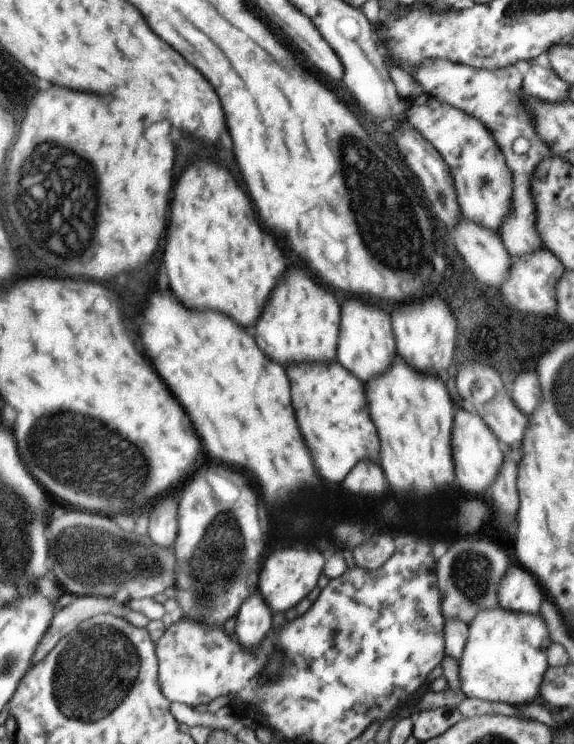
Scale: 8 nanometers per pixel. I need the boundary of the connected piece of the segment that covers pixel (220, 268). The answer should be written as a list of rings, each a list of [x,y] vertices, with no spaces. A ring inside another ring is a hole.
[[[197,160],[189,164],[175,182],[161,260],[165,264],[169,290],[175,292],[187,308],[217,308],[227,312],[233,320],[239,320],[243,326],[257,318],[269,290],[285,270],[281,252],[275,246],[273,236],[259,226],[247,194],[241,192],[235,178],[213,160]]]

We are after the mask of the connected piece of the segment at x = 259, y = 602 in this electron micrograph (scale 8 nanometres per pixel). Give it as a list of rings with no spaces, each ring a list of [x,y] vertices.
[[[258,589],[251,591],[239,605],[234,633],[242,645],[256,647],[276,619]]]

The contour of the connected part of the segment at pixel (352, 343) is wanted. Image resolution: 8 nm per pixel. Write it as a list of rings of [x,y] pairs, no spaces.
[[[357,298],[343,300],[343,332],[339,332],[337,362],[343,368],[351,368],[351,372],[355,372],[355,376],[359,376],[363,382],[381,374],[387,364],[391,364],[391,358],[395,354],[396,342],[393,342],[391,328],[393,324],[389,324],[389,316],[383,310]]]

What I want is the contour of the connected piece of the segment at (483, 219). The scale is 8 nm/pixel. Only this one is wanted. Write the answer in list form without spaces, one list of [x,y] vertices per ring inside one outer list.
[[[421,93],[411,100],[408,110],[409,112],[406,114],[408,123],[431,143],[431,146],[437,150],[443,162],[448,166],[461,216],[475,221],[475,224],[489,227],[491,230],[498,232],[511,202],[511,173],[507,170],[506,161],[503,162],[505,157],[501,154],[495,142],[491,140],[491,133],[485,130],[483,124],[475,117],[467,116],[454,106],[444,103],[436,97],[428,96],[427,93]]]

